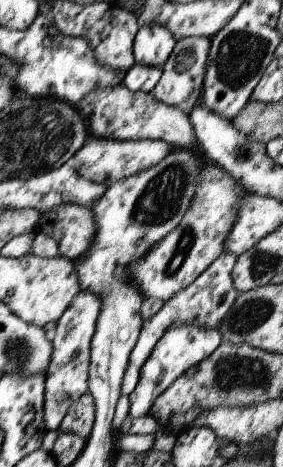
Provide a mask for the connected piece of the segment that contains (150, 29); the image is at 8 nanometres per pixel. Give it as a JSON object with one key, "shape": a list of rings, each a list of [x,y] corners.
{"shape":[[[160,24],[139,28],[134,38],[135,62],[162,70],[176,46],[176,41],[170,30]]]}

